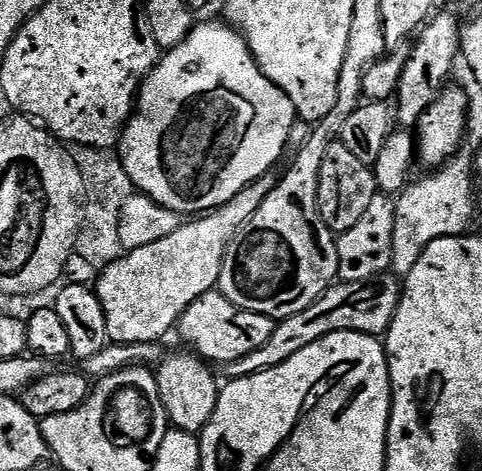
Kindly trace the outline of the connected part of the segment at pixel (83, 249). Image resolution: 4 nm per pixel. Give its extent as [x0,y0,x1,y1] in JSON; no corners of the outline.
[68,143,135,268]

